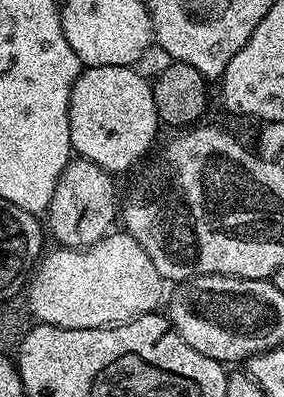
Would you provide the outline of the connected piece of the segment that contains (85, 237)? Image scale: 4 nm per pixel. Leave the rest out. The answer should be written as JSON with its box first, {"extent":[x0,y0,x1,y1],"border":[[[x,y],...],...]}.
{"extent":[47,156,119,250],"border":[[[77,156],[68,162],[55,184],[47,211],[47,230],[53,233],[57,241],[54,243],[80,250],[107,237],[114,229],[113,221],[116,223],[119,218],[119,194],[117,198],[117,186],[113,182],[116,182],[114,175],[91,160]]]}

